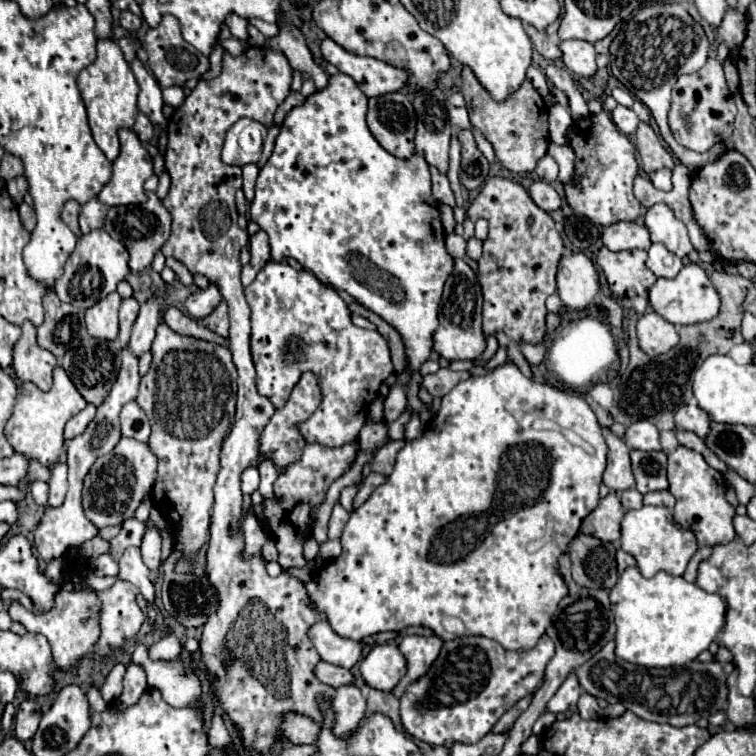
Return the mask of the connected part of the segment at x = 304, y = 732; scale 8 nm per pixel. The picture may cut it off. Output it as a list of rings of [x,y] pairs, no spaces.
[[[286,714],[280,728],[292,744],[314,744],[320,734],[320,726],[316,722],[298,714]]]

